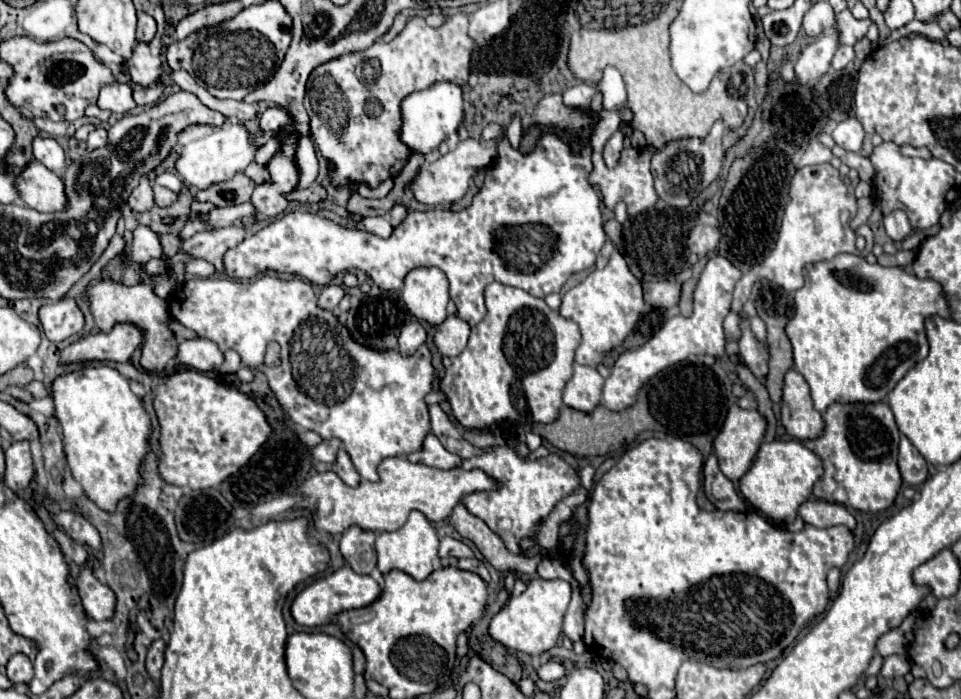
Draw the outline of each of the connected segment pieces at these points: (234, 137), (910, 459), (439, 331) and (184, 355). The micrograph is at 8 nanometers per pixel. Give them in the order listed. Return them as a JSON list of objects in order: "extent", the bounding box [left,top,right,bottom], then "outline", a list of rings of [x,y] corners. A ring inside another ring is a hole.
[{"extent":[176,122,258,190],"outline":[[[226,122],[220,128],[214,128],[212,134],[190,142],[180,150],[180,158],[176,162],[176,170],[180,178],[188,186],[196,186],[200,190],[206,190],[212,184],[230,180],[234,174],[244,172],[250,162],[254,162],[254,154],[258,152],[258,144],[252,142],[252,132],[246,130],[244,124],[232,124]]]},{"extent":[898,436,928,488],"outline":[[[902,436],[900,438],[900,454],[898,454],[898,466],[900,466],[900,474],[904,484],[918,488],[922,486],[922,482],[928,476],[928,466],[926,460],[922,458],[922,454],[912,446],[912,442]]]},{"extent":[434,316,470,356],"outline":[[[448,316],[444,324],[436,328],[434,344],[442,356],[458,356],[468,342],[470,326],[460,316]]]},{"extent":[178,340,224,372],"outline":[[[184,340],[178,348],[178,362],[198,372],[216,372],[224,362],[224,354],[212,340]]]}]

